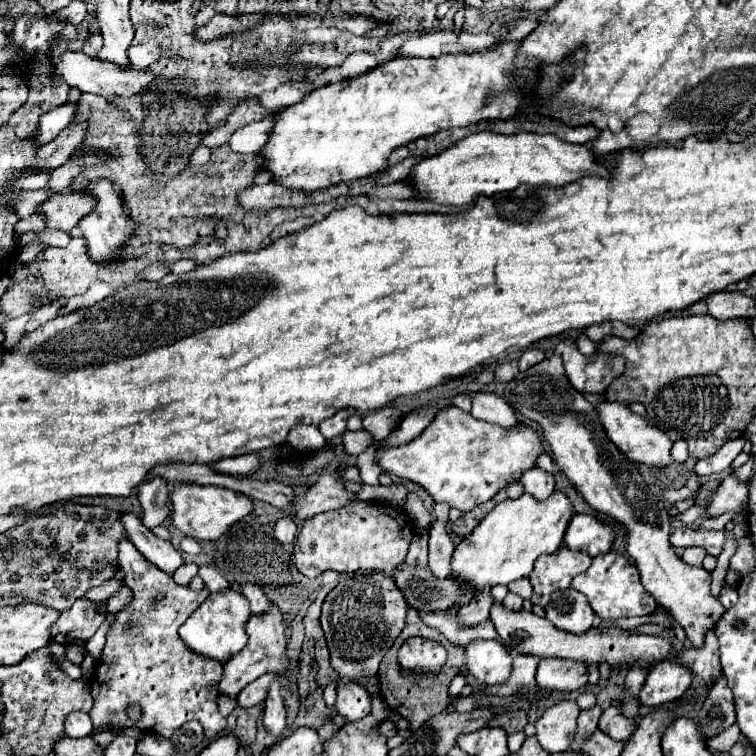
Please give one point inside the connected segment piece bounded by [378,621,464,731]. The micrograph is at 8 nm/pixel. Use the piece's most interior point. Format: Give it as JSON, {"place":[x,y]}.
{"place":[417,702]}

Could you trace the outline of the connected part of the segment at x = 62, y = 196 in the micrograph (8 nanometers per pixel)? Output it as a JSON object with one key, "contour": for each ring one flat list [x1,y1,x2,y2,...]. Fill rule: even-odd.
{"contour":[[56,193,36,207,36,213,46,219,48,229,60,229,70,233,80,217,92,209,90,197,80,197,80,193]]}

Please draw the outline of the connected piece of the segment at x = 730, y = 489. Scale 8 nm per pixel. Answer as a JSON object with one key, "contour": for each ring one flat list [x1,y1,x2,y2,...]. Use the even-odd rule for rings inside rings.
{"contour":[[730,473,728,477,724,477,722,485,710,497,706,515,714,519,726,511,746,513,746,505,748,505,748,487,746,487,746,483,740,483,734,473]]}

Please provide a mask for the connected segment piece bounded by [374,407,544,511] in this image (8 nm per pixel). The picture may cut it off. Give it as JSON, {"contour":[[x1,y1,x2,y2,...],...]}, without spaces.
{"contour":[[446,407,416,439,398,447,382,447,374,461,384,473,424,487,436,503,472,511,512,481,520,481,522,473,536,465,540,453,544,453,542,439,528,425,500,429,498,425,474,419,458,407]]}

